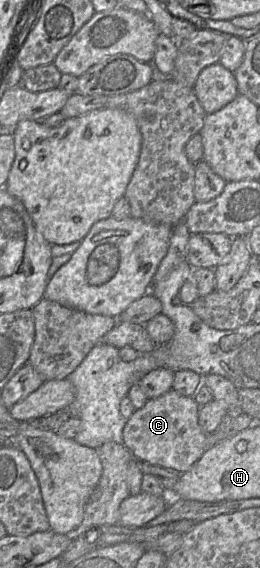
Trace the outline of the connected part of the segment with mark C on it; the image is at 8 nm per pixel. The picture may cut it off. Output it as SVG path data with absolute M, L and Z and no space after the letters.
M171 389L163 395L148 399L146 404L134 411L123 428L123 444L138 461L161 466L183 474L190 470L208 448L208 434L199 424L200 405L194 397L183 396Z

